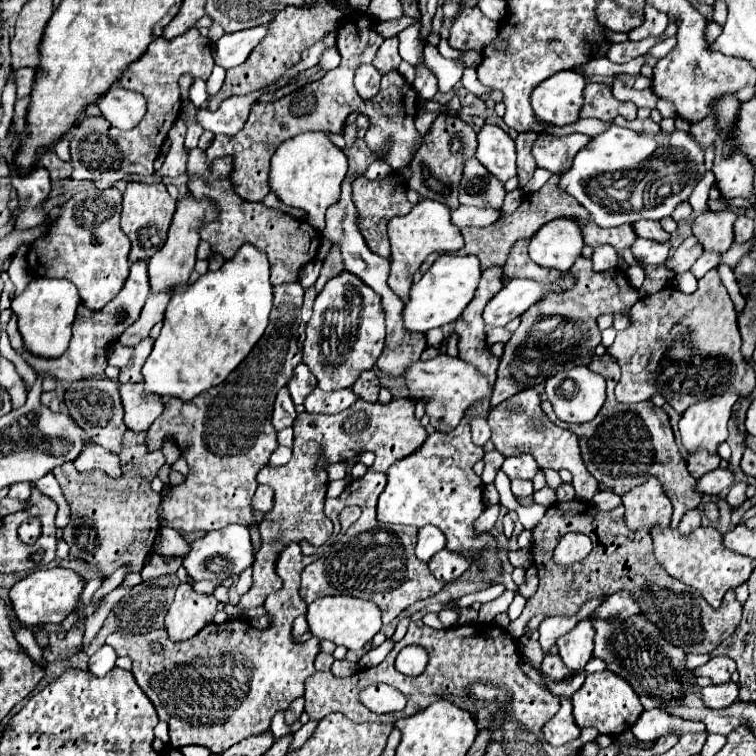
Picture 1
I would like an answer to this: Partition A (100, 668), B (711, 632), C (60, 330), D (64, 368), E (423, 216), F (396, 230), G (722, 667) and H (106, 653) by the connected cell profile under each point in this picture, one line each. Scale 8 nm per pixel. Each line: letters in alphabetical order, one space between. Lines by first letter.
A H
B
C
D
E F
G

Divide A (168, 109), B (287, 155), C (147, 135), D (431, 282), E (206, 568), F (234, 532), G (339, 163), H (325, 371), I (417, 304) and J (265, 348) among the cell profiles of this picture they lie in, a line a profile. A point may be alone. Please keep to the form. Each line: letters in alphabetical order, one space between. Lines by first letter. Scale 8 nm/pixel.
A C
B G
D I
E F
H
J

